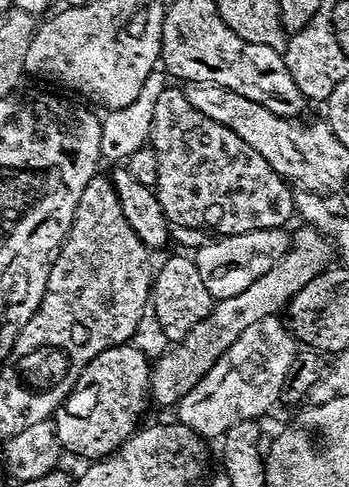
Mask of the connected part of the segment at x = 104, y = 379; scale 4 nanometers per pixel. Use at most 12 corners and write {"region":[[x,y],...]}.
{"region":[[95,355],[57,409],[61,448],[115,452],[151,405],[150,358]]}

